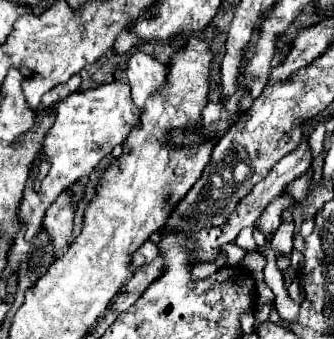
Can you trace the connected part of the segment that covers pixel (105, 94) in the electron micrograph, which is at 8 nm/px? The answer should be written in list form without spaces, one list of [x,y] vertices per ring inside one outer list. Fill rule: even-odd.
[[[111,82],[99,88],[91,88],[85,92],[73,92],[67,98],[55,102],[49,108],[43,108],[37,114],[37,122],[41,124],[45,116],[53,116],[55,122],[47,130],[41,150],[31,166],[31,174],[27,186],[23,190],[23,198],[17,208],[17,222],[25,226],[25,240],[33,240],[39,232],[43,216],[53,200],[67,188],[71,188],[79,178],[89,176],[93,168],[107,156],[117,144],[123,144],[127,134],[139,124],[141,110],[131,100],[131,88],[123,82]],[[41,160],[51,162],[49,174],[43,178],[41,186],[35,188],[35,180],[39,176]]]

